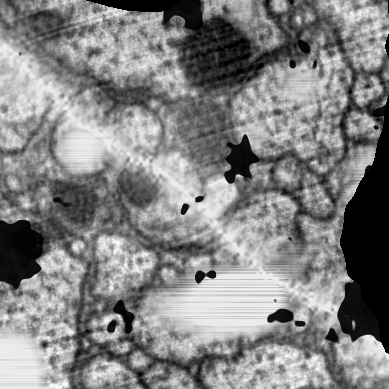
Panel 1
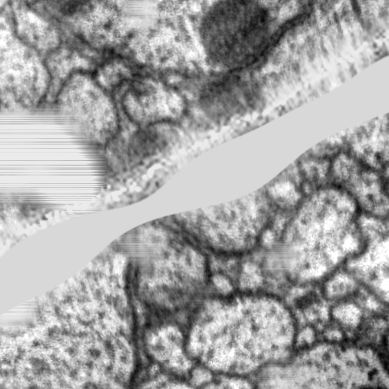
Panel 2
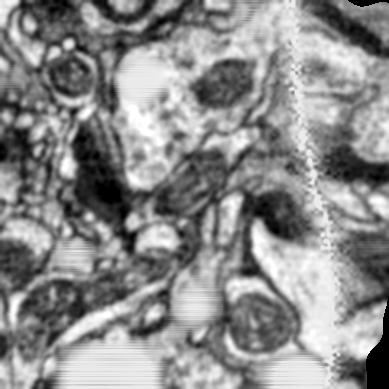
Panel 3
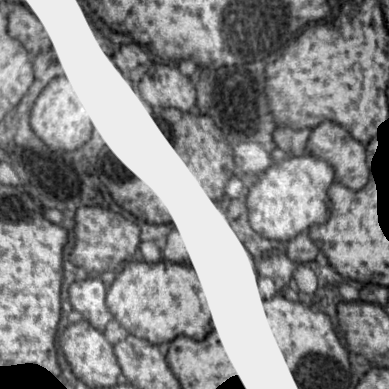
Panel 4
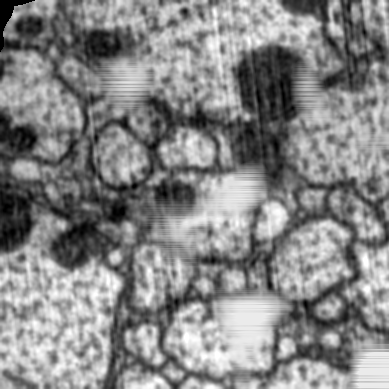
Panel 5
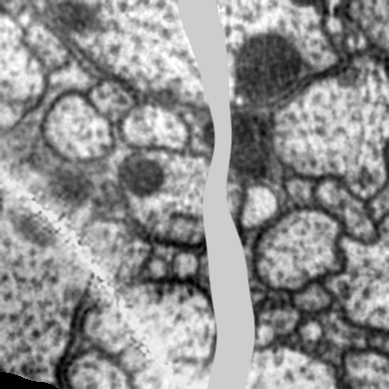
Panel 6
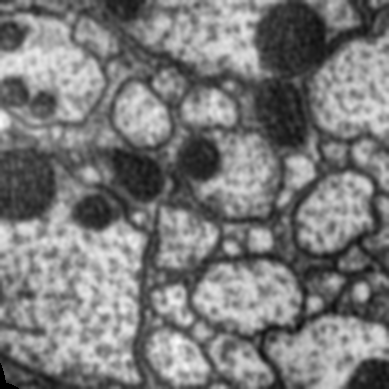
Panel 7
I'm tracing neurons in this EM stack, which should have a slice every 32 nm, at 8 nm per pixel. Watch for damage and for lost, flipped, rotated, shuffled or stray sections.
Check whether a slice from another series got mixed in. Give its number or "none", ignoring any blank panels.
3

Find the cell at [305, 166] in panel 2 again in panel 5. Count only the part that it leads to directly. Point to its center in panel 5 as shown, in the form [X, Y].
[313, 201]

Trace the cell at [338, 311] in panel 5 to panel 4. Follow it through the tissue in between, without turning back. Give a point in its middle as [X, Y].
[303, 250]

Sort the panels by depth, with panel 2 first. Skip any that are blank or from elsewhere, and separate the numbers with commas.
2, 4, 7, 1, 6, 5

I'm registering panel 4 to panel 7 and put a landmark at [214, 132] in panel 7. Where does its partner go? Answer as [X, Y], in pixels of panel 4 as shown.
[173, 113]

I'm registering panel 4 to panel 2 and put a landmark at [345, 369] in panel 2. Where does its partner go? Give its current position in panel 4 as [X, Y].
[297, 329]

